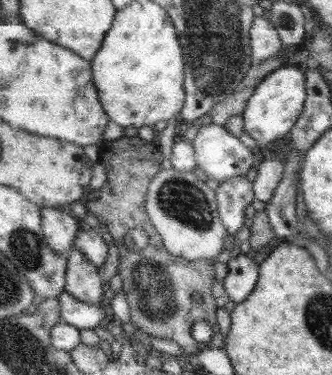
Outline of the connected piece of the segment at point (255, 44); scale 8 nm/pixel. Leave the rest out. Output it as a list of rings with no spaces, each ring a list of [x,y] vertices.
[[[255,16],[249,32],[252,61],[265,61],[280,52],[282,41],[271,21]]]

